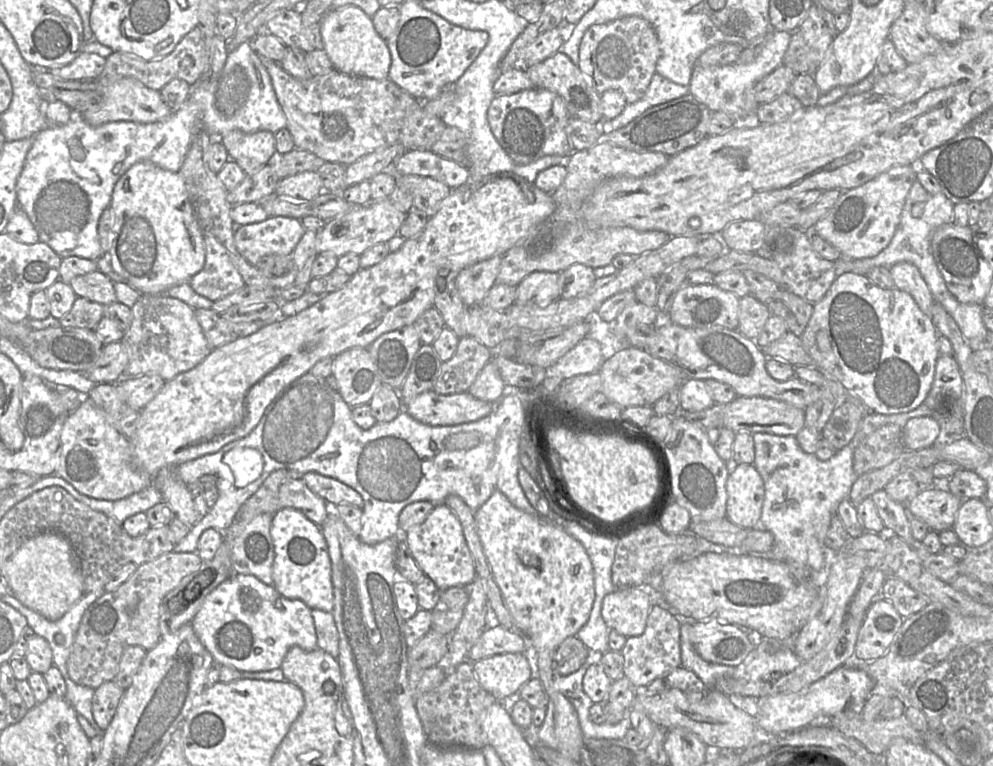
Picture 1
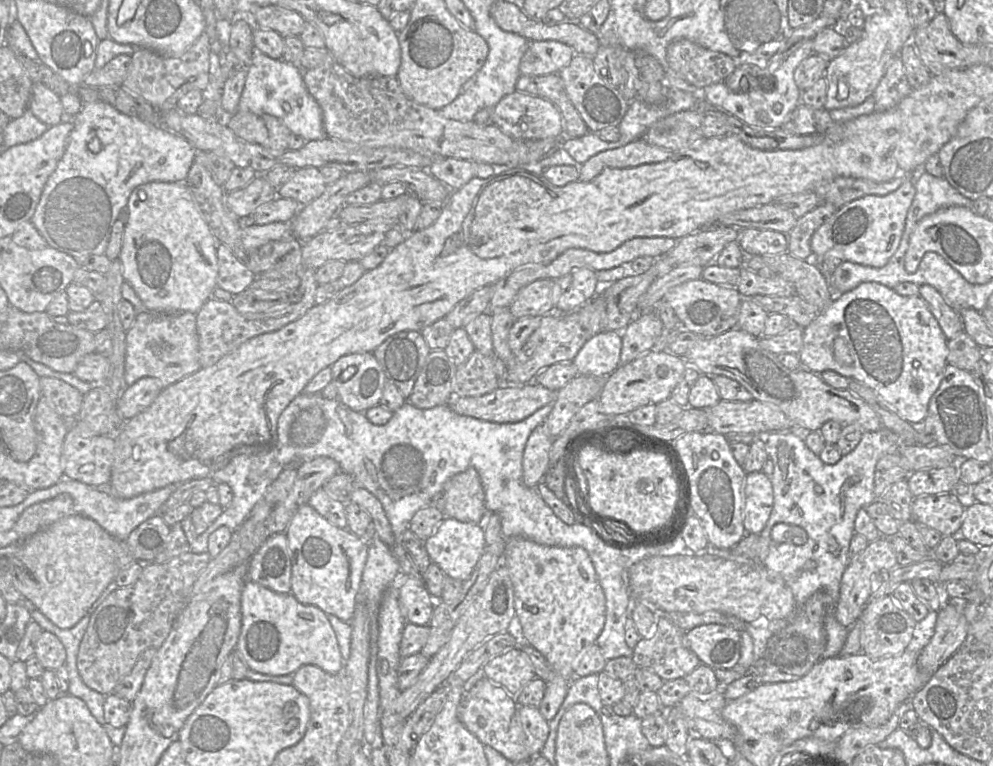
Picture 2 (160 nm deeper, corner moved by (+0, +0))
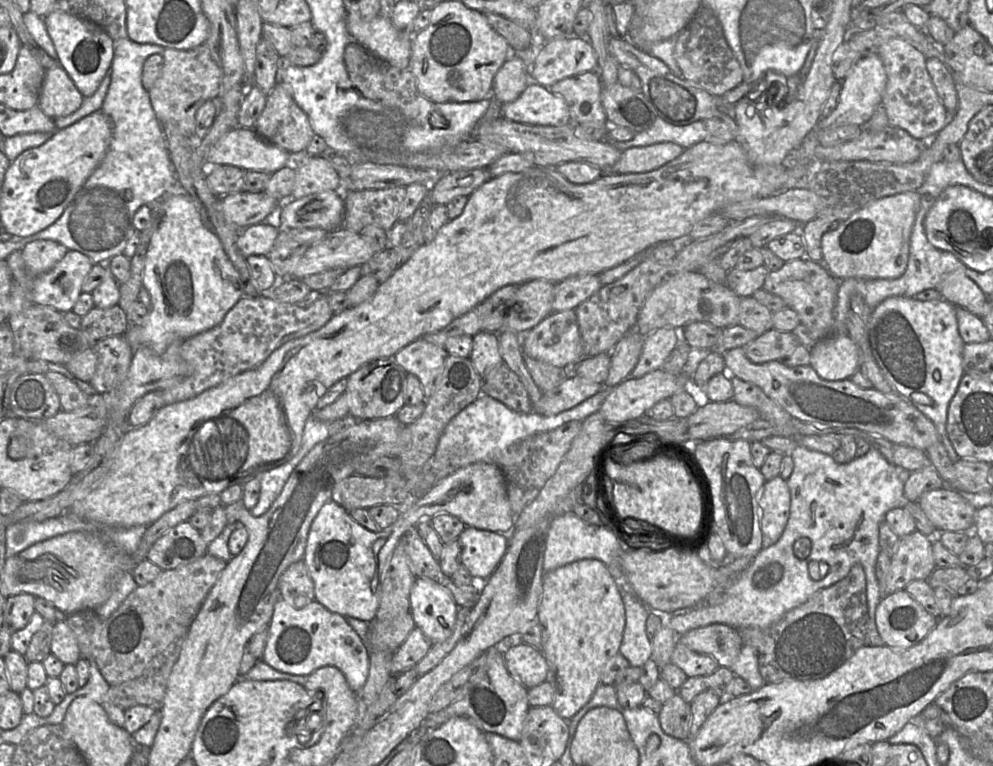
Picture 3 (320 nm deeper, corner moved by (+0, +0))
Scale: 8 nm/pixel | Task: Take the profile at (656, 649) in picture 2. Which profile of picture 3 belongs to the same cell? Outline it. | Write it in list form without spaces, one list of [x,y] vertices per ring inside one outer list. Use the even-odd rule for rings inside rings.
[[[679,640],[670,663],[683,670],[688,677],[708,676],[720,667],[712,657],[691,650]]]

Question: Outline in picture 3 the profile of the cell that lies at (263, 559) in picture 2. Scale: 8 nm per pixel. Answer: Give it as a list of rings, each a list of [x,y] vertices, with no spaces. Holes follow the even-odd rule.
[[[303,562],[292,564],[279,581],[281,599],[296,609],[315,601],[314,583]]]

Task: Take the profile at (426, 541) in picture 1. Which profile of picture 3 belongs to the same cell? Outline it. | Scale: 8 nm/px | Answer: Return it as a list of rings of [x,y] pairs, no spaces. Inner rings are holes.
[[[466,527],[457,539],[461,546],[461,565],[465,566],[474,579],[488,579],[505,555],[509,538],[503,534]]]

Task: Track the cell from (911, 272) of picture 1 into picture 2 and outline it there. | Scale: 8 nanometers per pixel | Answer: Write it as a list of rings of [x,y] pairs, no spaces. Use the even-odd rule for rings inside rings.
[[[927,284],[920,285],[919,296],[928,303],[932,314],[937,319],[948,340],[964,332],[960,312],[949,306],[939,291],[933,286]]]

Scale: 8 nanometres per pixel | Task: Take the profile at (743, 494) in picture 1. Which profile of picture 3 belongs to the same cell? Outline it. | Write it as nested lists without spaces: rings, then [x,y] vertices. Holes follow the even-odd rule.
[[[777,476],[765,482],[759,500],[763,548],[774,545],[781,537],[790,513],[790,492],[786,480]]]

